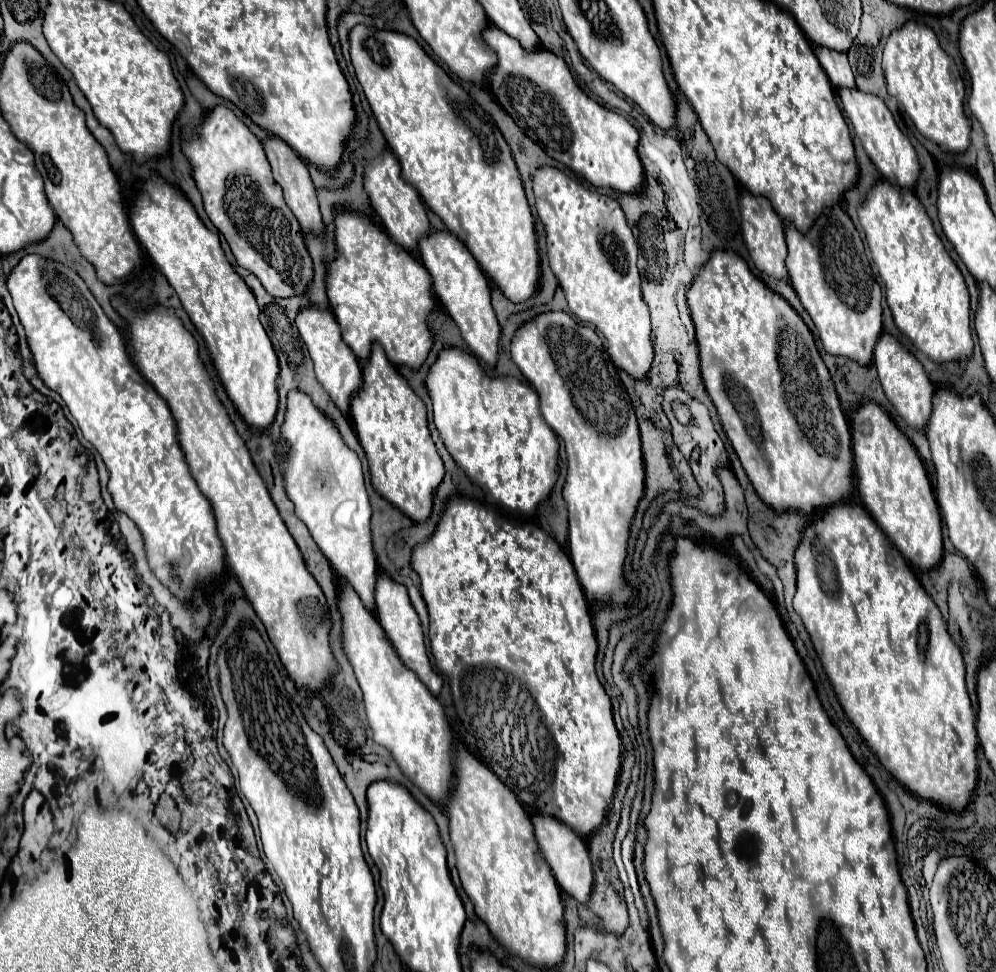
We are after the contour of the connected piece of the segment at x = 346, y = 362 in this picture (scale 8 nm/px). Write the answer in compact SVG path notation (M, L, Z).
M312 305L312 307L300 309L300 313L296 315L296 327L310 351L310 357L314 361L314 371L316 371L320 385L328 391L328 395L336 403L336 407L342 409L344 415L348 415L350 397L362 385L362 373L360 373L360 365L354 357L354 353L350 351L350 347L346 347L340 331L338 331L338 321L334 319L330 309L318 309Z

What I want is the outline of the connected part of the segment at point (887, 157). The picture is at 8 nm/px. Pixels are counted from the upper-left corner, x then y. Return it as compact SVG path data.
M840 89L840 99L842 99L842 107L844 107L846 115L852 121L852 127L854 127L856 135L862 141L862 147L864 147L866 155L876 165L880 175L886 181L890 181L898 187L914 189L914 185L918 181L918 175L920 175L918 155L916 155L910 139L898 129L898 125L892 117L890 109L886 107L886 103L880 97L874 97L870 93L858 91L858 89Z

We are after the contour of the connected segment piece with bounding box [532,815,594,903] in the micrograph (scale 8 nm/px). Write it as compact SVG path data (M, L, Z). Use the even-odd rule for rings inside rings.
M534 815L532 823L534 823L538 845L540 845L542 853L544 853L544 857L546 857L546 861L548 861L554 877L556 877L560 889L564 893L568 893L570 897L574 897L576 901L586 903L588 897L590 897L590 891L592 891L592 883L594 883L592 863L590 863L590 857L588 857L586 843L570 827L566 827L562 821L558 821L554 817Z

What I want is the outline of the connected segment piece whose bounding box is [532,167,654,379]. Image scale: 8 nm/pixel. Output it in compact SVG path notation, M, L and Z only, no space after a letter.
M540 167L532 175L532 183L536 195L536 211L546 227L550 267L566 293L572 315L576 315L582 323L594 327L600 335L604 335L608 343L608 353L616 367L620 367L634 379L644 379L652 367L654 357L650 337L650 311L640 291L640 273L636 267L638 245L632 235L632 229L626 223L620 203L586 189L576 179L554 167Z

